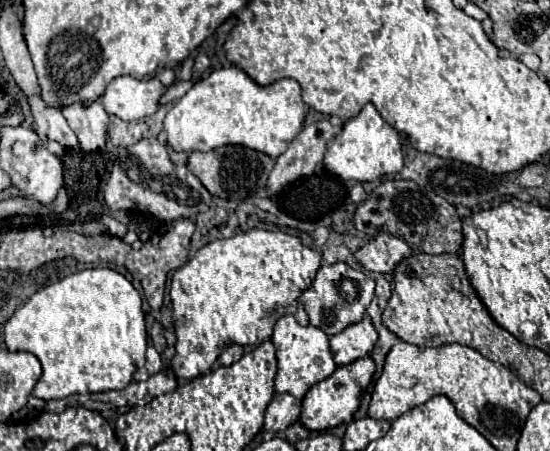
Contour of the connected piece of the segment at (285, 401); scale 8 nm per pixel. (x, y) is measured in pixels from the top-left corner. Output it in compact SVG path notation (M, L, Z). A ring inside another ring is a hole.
M290 393L276 395L272 399L272 403L268 405L268 409L266 409L264 427L268 431L282 431L288 425L292 425L294 421L298 421L300 409L302 409L302 401L292 397Z

